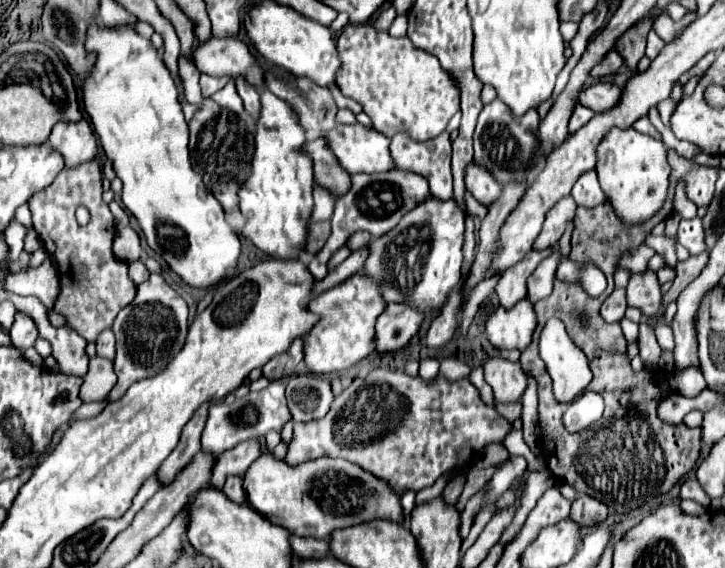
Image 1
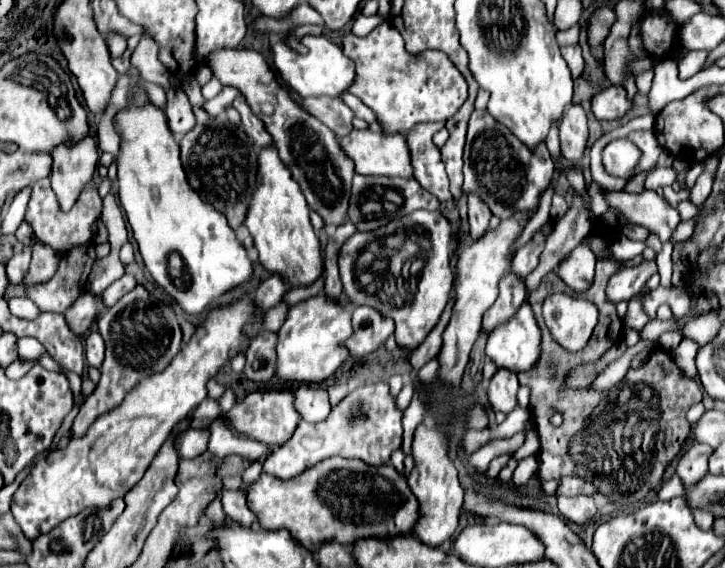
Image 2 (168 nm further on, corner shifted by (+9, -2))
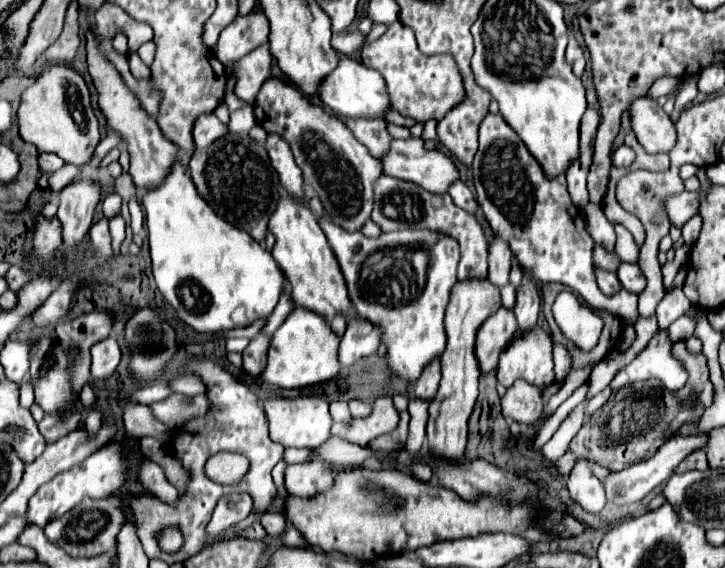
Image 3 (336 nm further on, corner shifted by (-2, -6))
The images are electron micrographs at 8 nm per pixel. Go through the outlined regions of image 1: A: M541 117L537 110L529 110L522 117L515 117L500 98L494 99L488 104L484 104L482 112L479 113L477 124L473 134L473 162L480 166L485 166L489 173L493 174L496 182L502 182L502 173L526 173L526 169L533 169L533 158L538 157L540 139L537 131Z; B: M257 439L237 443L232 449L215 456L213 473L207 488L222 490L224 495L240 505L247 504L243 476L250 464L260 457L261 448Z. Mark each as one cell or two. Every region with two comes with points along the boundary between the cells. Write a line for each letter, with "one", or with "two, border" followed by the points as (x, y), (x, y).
A: one
B: two, border (242, 478), (231, 474), (225, 480), (221, 489)

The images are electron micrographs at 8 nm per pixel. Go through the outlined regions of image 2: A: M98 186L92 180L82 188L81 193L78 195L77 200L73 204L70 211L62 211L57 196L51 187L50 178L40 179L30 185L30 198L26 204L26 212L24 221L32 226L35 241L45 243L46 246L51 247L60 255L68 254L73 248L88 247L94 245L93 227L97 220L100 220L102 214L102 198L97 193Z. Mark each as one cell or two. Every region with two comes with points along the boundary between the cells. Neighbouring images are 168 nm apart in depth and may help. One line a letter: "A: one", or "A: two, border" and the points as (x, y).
A: one

